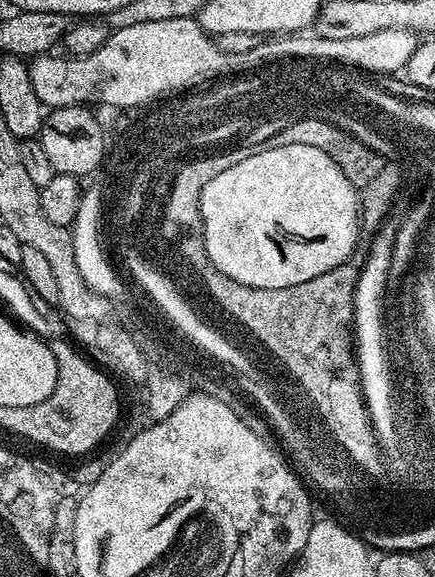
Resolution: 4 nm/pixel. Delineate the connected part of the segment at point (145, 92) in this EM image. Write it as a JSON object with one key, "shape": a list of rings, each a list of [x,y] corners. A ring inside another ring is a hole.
{"shape":[[[170,18],[166,22],[138,22],[138,26],[117,28],[109,35],[108,41],[89,56],[65,59],[63,55],[45,54],[31,57],[28,69],[30,82],[34,82],[34,94],[38,94],[45,109],[64,108],[68,104],[92,106],[95,100],[112,109],[115,104],[136,104],[136,100],[150,100],[160,90],[179,87],[198,78],[201,72],[211,74],[219,68],[240,68],[247,64],[262,68],[268,62],[268,57],[280,56],[280,52],[344,56],[344,60],[356,60],[353,66],[369,74],[396,72],[399,68],[401,71],[407,69],[410,54],[414,54],[417,43],[417,33],[408,32],[405,28],[378,30],[378,34],[341,40],[315,34],[280,34],[258,42],[254,50],[230,54],[223,52],[219,43],[203,32],[195,19]]]}

